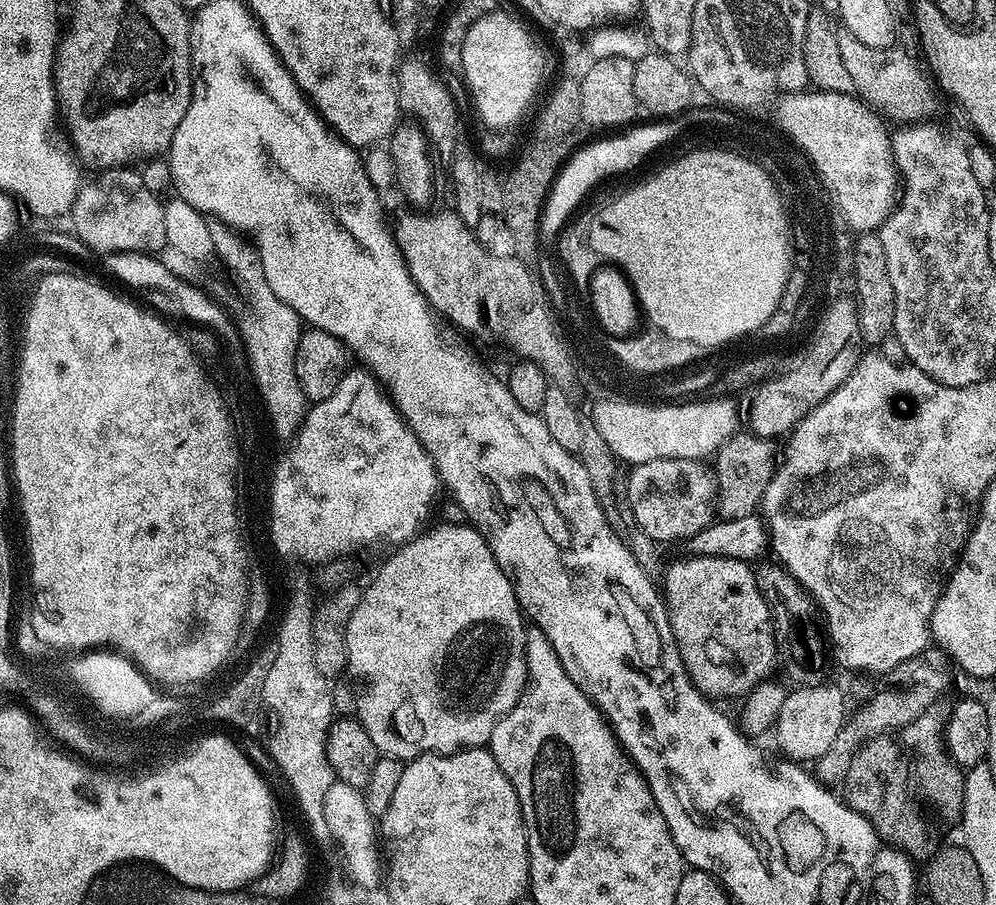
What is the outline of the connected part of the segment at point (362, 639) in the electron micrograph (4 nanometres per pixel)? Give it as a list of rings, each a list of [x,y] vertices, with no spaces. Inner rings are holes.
[[[467,523],[444,524],[441,528],[429,527],[399,545],[396,552],[380,568],[380,573],[372,580],[372,585],[363,589],[358,606],[346,630],[346,654],[348,655],[347,679],[356,683],[356,712],[354,719],[370,734],[377,753],[393,756],[405,762],[421,754],[447,754],[466,748],[479,748],[487,745],[492,738],[494,726],[520,700],[524,685],[528,682],[528,667],[524,653],[526,617],[520,611],[520,603],[514,594],[510,578],[498,566],[490,546],[475,528]]]

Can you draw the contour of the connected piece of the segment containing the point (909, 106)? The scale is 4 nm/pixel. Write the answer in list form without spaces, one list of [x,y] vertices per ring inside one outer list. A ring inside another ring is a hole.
[[[841,31],[838,35],[838,54],[842,54],[842,62],[846,62],[852,92],[889,121],[897,120],[897,125],[912,126],[928,120],[927,116],[936,108],[938,92],[929,73],[921,65],[920,69],[915,58],[900,47],[875,48],[858,42],[858,38],[849,32]]]

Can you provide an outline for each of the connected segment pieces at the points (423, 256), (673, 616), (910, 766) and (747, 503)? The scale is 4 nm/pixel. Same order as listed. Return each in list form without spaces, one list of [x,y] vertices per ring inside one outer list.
[[[450,210],[438,216],[404,216],[400,229],[397,227],[394,232],[416,288],[422,290],[432,311],[461,333],[479,330],[482,309],[476,271],[485,259],[484,248],[468,228],[471,227]]]
[[[688,556],[683,559],[674,561],[668,573],[667,568],[663,573],[662,595],[684,668],[703,696],[716,702],[728,700],[731,696],[743,698],[769,679],[773,675],[772,667],[778,664],[778,637],[769,601],[760,593],[753,565],[747,560],[717,556]]]
[[[927,710],[904,728],[863,741],[852,755],[848,774],[842,785],[842,796],[848,807],[862,814],[862,818],[866,818],[870,826],[874,826],[884,843],[892,845],[916,862],[931,860],[942,844],[940,831],[947,824],[959,825],[964,814],[966,772],[949,754],[944,740],[945,721],[941,717],[939,720],[933,712]]]
[[[738,432],[723,443],[714,454],[718,508],[719,511],[722,510],[721,515],[725,519],[751,516],[761,505],[770,478],[776,472],[778,450],[776,454],[775,444],[777,443],[769,437]]]

